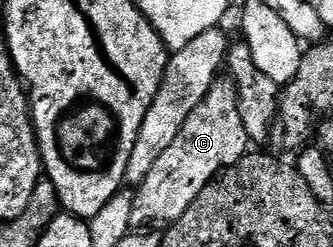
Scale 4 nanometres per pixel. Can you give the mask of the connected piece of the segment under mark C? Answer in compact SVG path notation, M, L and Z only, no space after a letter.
M219 76L196 112L184 120L180 136L172 140L172 145L161 154L160 160L156 160L152 172L148 172L133 191L131 227L146 228L149 222L172 224L180 220L180 216L188 212L192 200L204 192L209 182L246 157L246 145L251 145L251 142L252 139L244 132L244 120L240 120L238 90L229 76Z

